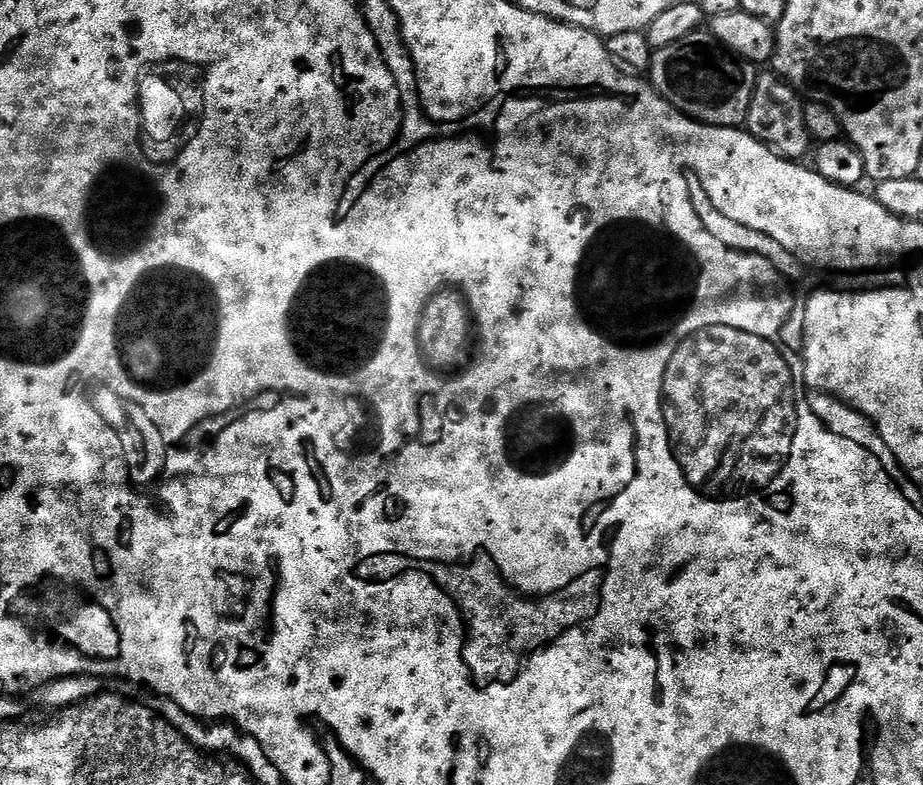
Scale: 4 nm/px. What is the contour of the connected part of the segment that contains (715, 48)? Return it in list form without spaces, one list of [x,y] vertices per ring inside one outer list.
[[[697,30],[672,45],[655,49],[650,67],[652,87],[675,111],[719,128],[747,125],[757,75],[757,65],[723,48],[708,30]]]

